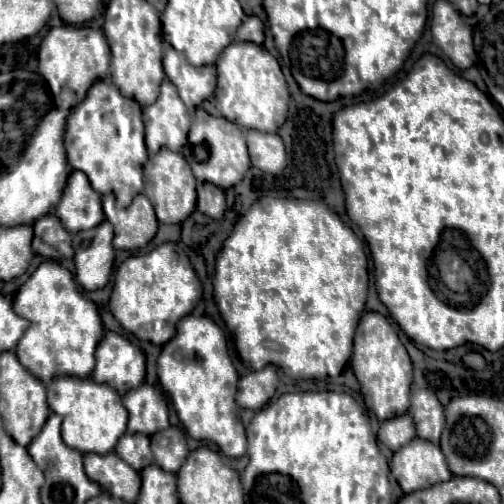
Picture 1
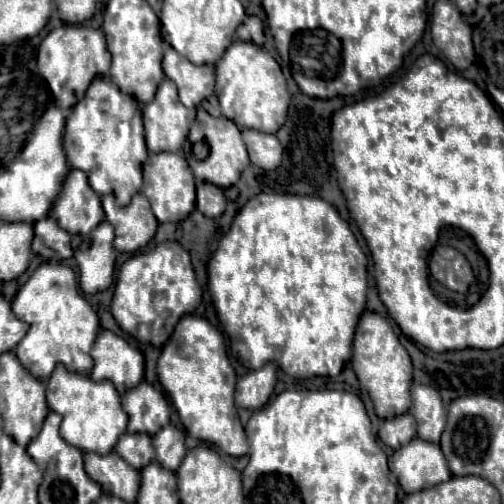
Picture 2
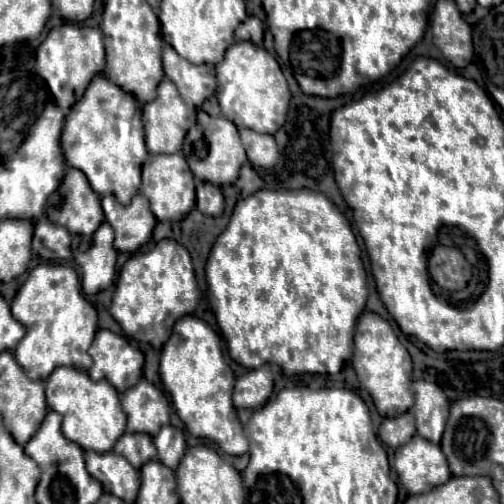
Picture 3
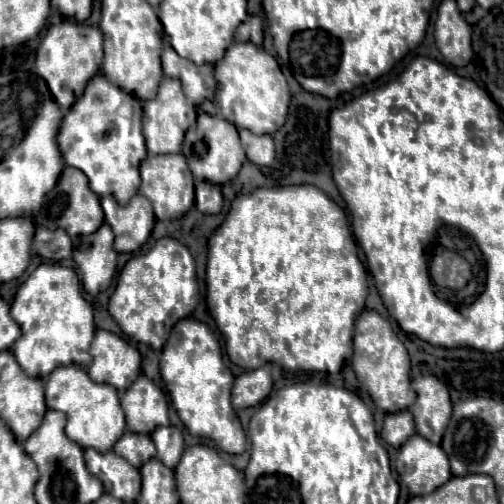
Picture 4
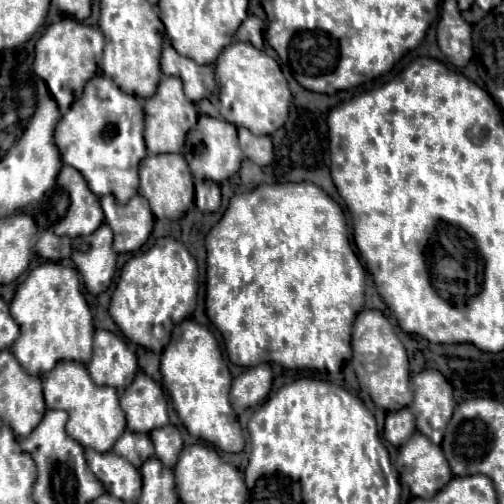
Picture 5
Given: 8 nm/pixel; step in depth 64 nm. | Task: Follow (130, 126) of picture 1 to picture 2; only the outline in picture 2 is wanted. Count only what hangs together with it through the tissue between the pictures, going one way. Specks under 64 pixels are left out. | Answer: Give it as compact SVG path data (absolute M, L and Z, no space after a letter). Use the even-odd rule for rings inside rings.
M104 78L92 80L84 100L80 100L70 116L66 118L66 130L64 130L64 152L68 158L68 164L72 168L78 168L86 172L90 186L94 192L102 194L114 194L116 202L126 206L132 196L142 186L142 162L147 159L147 147L144 138L144 126L142 111L136 99L120 91L112 82Z

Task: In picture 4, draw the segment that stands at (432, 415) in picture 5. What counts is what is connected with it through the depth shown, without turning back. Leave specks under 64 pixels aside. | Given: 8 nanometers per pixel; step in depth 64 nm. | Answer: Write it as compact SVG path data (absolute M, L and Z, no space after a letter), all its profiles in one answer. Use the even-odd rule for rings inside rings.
M420 376L412 380L412 390L416 392L416 402L410 412L414 414L416 430L420 436L440 444L444 428L452 418L452 402L450 392L444 382L436 376Z

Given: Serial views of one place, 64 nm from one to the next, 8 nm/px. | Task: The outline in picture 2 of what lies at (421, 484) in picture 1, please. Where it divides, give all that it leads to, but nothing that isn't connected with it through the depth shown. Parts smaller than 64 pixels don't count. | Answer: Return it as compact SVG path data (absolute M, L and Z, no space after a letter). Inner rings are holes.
M412 438L406 446L398 448L392 462L392 472L408 494L420 492L452 478L440 446L420 438Z

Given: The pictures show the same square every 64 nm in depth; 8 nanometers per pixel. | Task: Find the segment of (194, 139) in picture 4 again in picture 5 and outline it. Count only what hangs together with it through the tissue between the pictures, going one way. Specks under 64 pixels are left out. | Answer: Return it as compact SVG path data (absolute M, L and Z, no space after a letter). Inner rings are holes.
M200 116L194 130L190 130L186 138L186 146L182 150L194 178L204 178L212 182L222 182L234 176L240 170L242 164L242 150L238 146L236 126L226 122L224 118L212 118L212 116Z

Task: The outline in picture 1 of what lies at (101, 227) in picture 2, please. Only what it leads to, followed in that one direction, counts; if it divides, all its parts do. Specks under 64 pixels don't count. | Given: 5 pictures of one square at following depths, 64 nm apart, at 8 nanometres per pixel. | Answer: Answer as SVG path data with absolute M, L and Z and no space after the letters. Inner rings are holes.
M108 220L88 232L78 234L78 244L74 244L75 274L78 284L86 292L104 288L110 280L114 266L112 236L114 230Z

